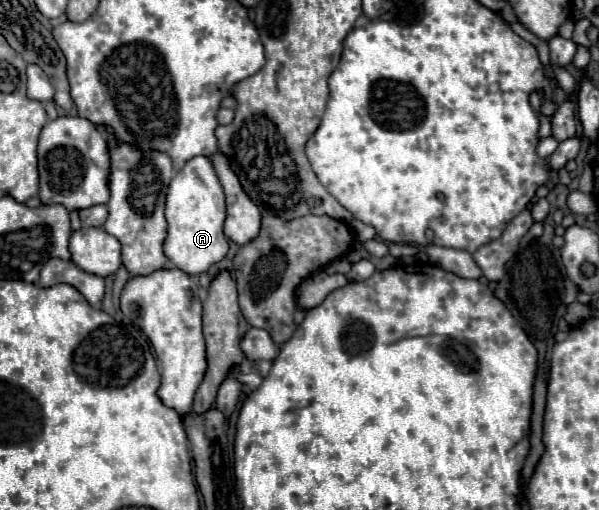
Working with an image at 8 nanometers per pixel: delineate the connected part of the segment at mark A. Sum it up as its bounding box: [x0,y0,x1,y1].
[163,157,229,275]

